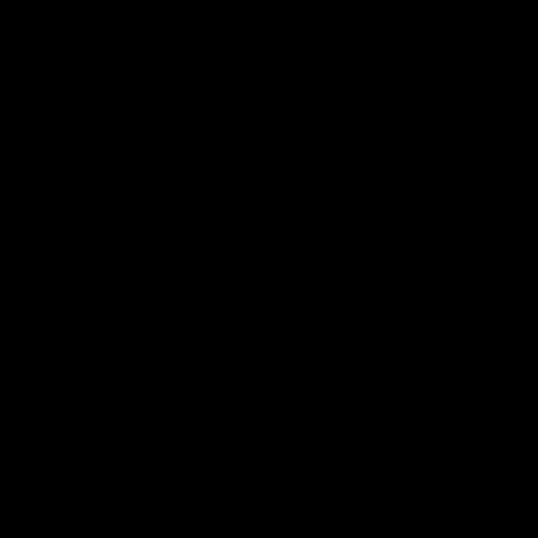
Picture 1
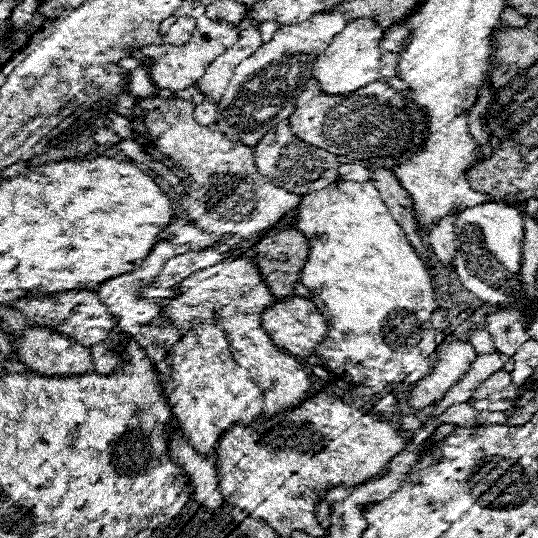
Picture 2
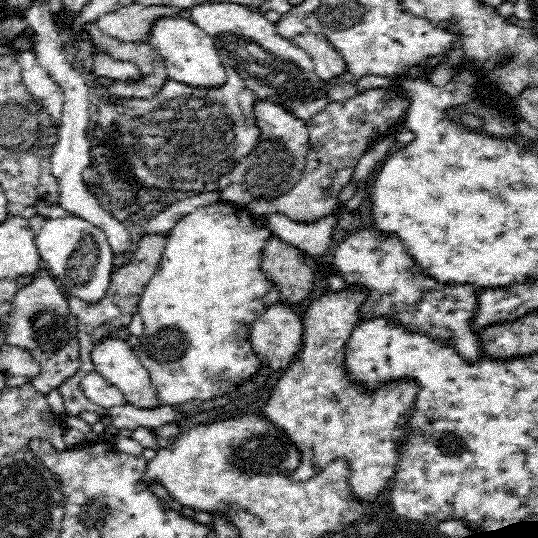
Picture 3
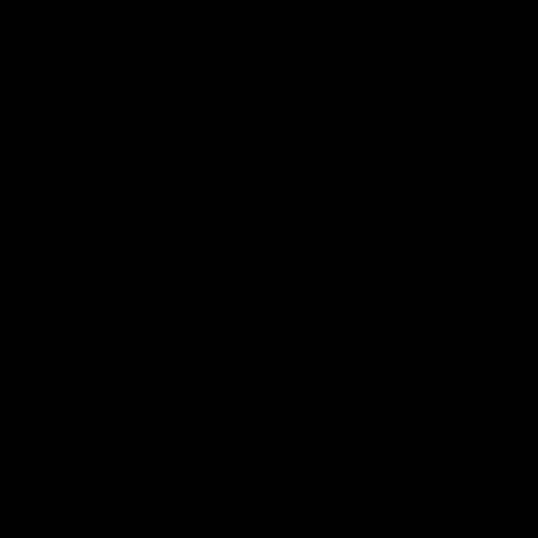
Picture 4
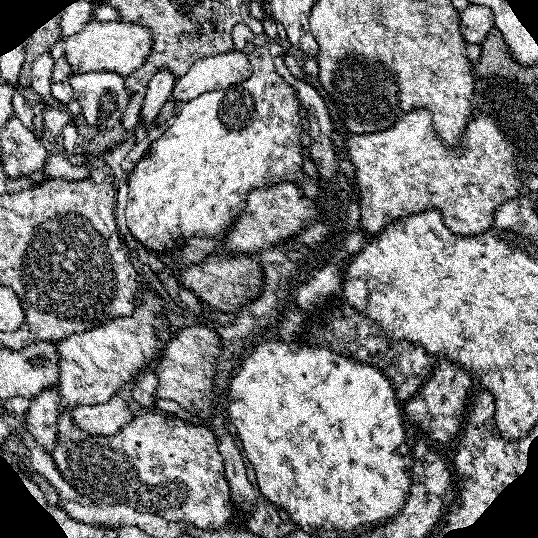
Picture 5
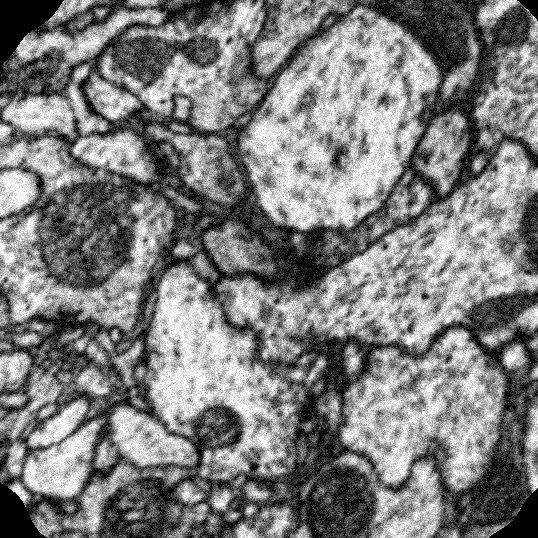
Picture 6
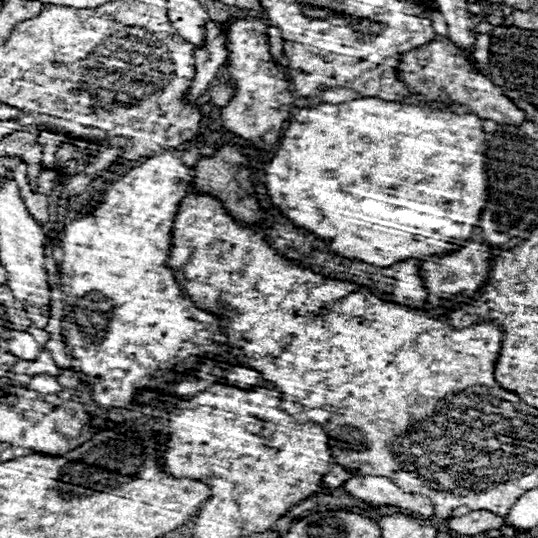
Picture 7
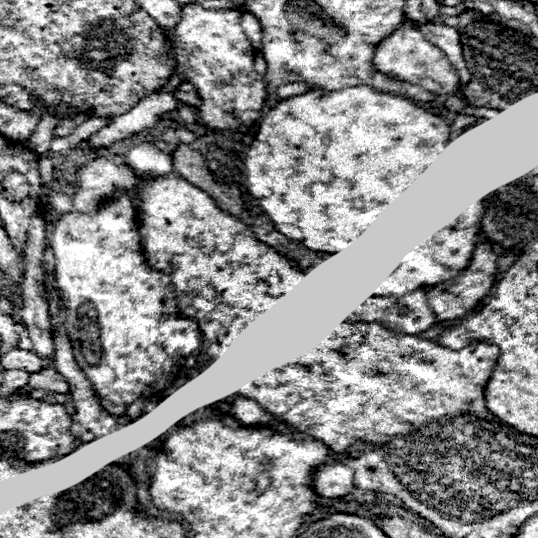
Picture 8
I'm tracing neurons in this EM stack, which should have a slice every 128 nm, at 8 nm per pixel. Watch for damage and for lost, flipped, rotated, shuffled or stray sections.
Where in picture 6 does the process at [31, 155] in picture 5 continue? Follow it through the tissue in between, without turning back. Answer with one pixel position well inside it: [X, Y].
[11, 371]

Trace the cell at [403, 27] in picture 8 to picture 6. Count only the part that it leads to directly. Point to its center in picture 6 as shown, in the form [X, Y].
[289, 25]

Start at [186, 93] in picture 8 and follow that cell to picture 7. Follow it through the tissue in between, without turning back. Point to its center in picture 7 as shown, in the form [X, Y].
[219, 95]

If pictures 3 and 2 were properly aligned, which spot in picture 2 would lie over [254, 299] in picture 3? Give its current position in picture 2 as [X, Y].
[319, 280]

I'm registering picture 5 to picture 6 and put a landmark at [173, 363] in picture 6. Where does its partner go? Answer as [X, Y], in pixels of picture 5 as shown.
[165, 161]

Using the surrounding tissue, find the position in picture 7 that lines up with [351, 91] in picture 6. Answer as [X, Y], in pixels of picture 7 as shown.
[419, 176]

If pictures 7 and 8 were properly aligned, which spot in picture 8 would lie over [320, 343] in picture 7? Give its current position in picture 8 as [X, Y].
[333, 373]

